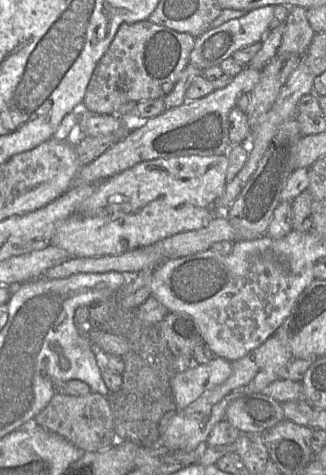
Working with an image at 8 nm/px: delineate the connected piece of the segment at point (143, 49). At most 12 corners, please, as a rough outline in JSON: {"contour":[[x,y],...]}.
{"contour":[[149,20],[122,23],[82,110],[162,98],[195,37]]}

